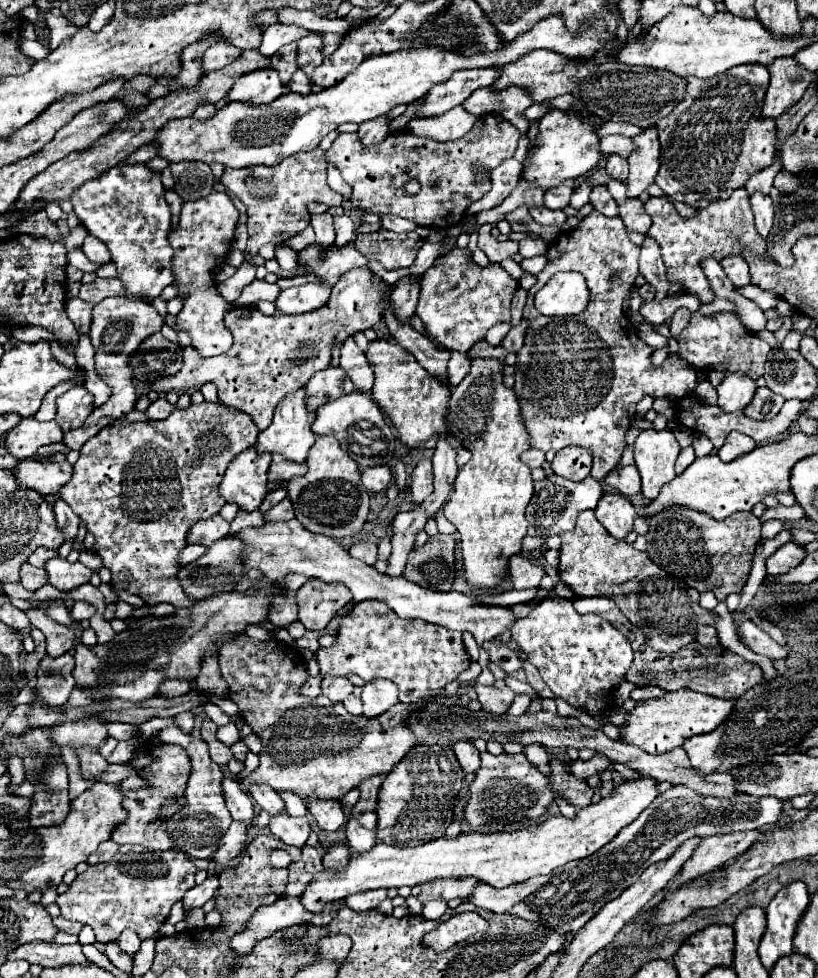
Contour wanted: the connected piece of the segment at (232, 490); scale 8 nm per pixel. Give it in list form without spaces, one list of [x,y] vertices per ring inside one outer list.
[[[255,446],[243,450],[227,466],[227,472],[219,484],[219,494],[227,502],[239,504],[241,510],[257,510],[265,496],[269,464],[271,456],[259,456],[259,452],[255,452]]]

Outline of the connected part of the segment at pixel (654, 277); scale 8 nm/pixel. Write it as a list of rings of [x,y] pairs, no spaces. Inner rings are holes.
[[[649,236],[645,238],[641,246],[641,256],[639,256],[639,272],[645,276],[649,284],[655,286],[655,300],[663,300],[667,296],[669,284],[665,276],[665,264],[659,254],[659,244],[653,242]]]

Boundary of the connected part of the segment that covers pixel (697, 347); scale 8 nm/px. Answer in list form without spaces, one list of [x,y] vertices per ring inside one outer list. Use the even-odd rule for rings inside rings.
[[[693,312],[689,324],[679,334],[679,356],[699,372],[743,372],[749,378],[757,380],[759,376],[763,376],[763,366],[767,362],[769,350],[771,346],[753,336],[731,312],[717,312],[711,316]]]

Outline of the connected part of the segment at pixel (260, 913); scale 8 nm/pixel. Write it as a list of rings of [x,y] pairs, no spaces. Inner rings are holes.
[[[279,898],[275,904],[257,908],[251,916],[251,922],[247,922],[247,928],[237,932],[229,946],[235,954],[251,954],[259,940],[265,940],[267,936],[273,936],[275,932],[295,924],[309,924],[311,918],[313,914],[305,912],[299,898]]]

